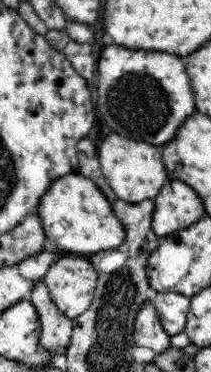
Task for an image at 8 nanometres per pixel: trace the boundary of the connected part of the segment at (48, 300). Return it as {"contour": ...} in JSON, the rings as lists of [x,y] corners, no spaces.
{"contour":[[[37,280],[31,285],[30,302],[37,309],[40,323],[39,344],[51,349],[53,355],[66,353],[72,340],[72,319],[65,316],[53,303],[49,288],[43,280]]]}

